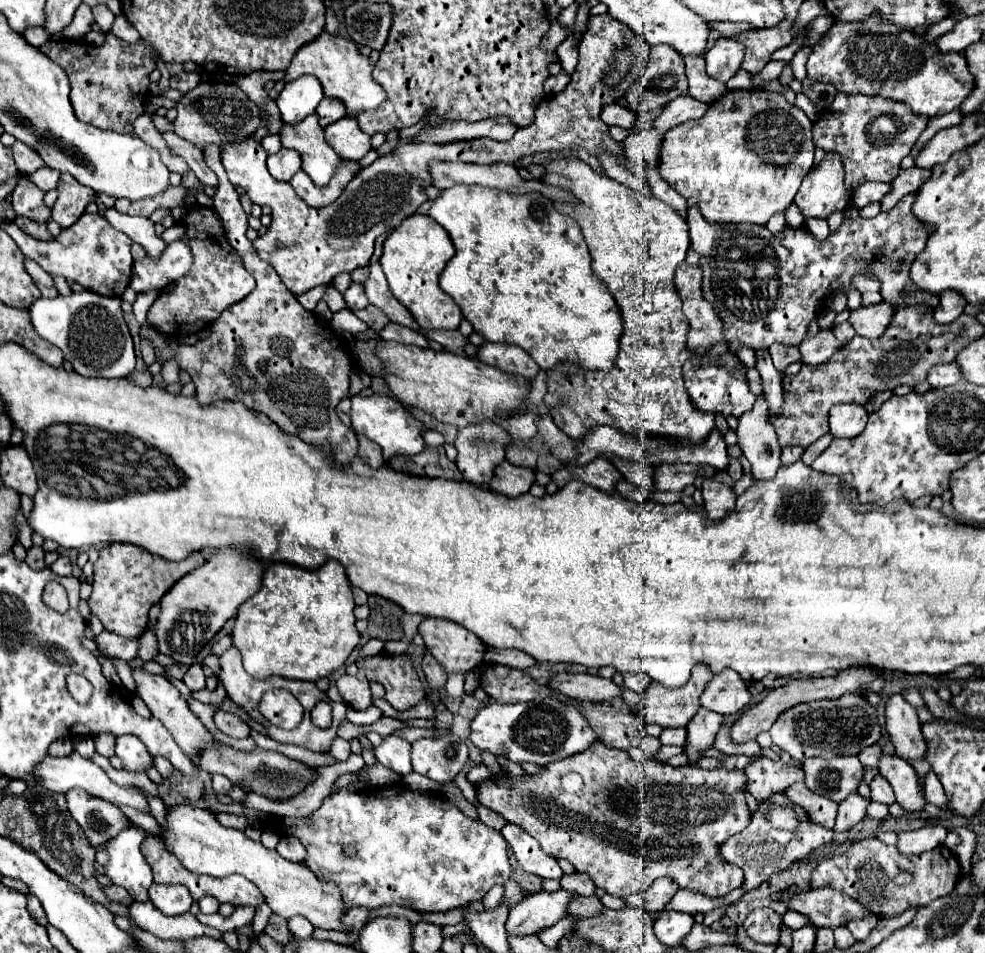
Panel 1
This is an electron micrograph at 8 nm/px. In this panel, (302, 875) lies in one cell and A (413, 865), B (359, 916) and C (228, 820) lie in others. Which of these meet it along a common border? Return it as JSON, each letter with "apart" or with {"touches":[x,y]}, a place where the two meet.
{"A":{"touches":[327,881]},"B":{"touches":[342,921]},"C":{"touches":[225,826]}}

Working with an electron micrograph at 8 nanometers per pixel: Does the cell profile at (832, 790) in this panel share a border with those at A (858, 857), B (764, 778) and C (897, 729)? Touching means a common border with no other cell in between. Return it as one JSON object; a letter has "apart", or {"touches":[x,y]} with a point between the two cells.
{"A":"apart","B":{"touches":[803,772]},"C":"apart"}

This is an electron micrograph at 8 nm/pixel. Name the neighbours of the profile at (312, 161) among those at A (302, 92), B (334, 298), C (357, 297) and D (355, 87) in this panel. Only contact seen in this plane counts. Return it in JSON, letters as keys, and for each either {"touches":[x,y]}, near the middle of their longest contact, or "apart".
{"A":{"touches":[299,121]},"B":"apart","C":"apart","D":"apart"}

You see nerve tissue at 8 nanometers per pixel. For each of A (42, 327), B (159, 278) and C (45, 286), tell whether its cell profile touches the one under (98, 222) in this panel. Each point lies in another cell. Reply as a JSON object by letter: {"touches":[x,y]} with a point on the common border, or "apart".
{"A":{"touches":[100,293]},"B":{"touches":[130,273]},"C":{"touches":[39,265]}}

